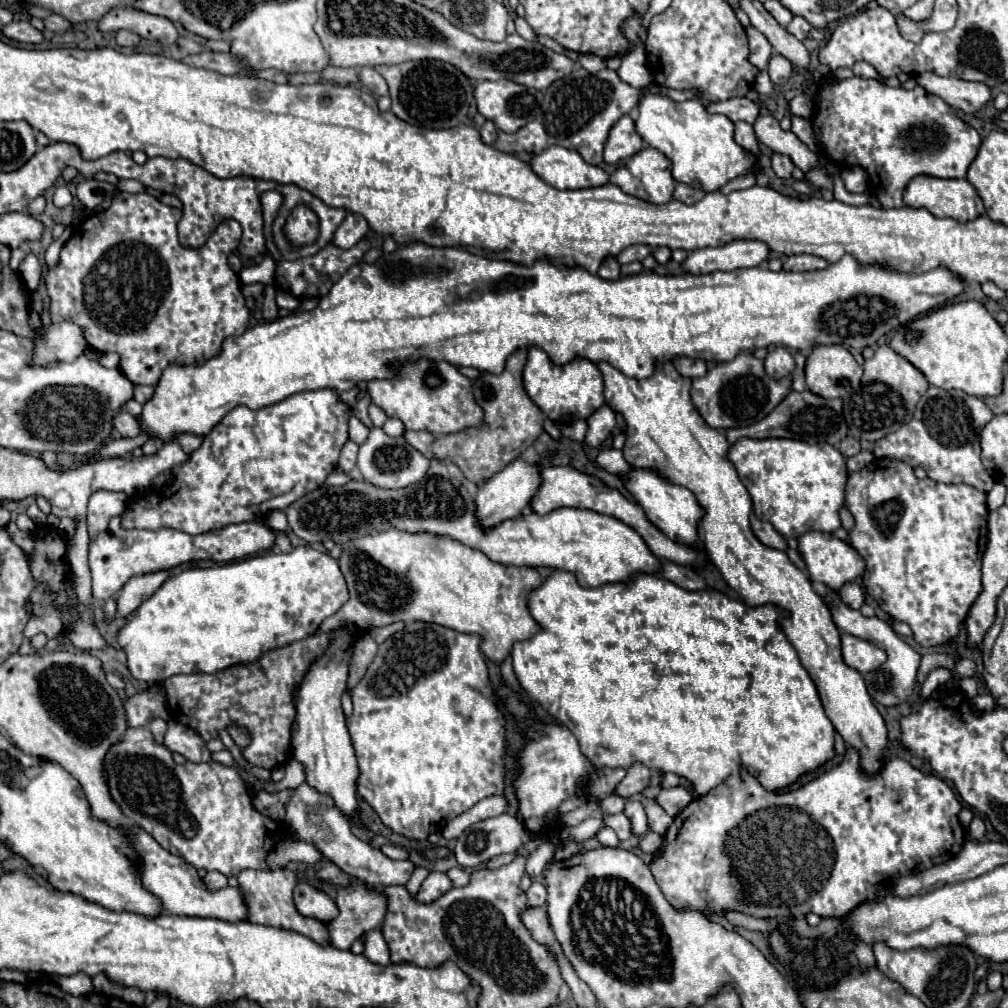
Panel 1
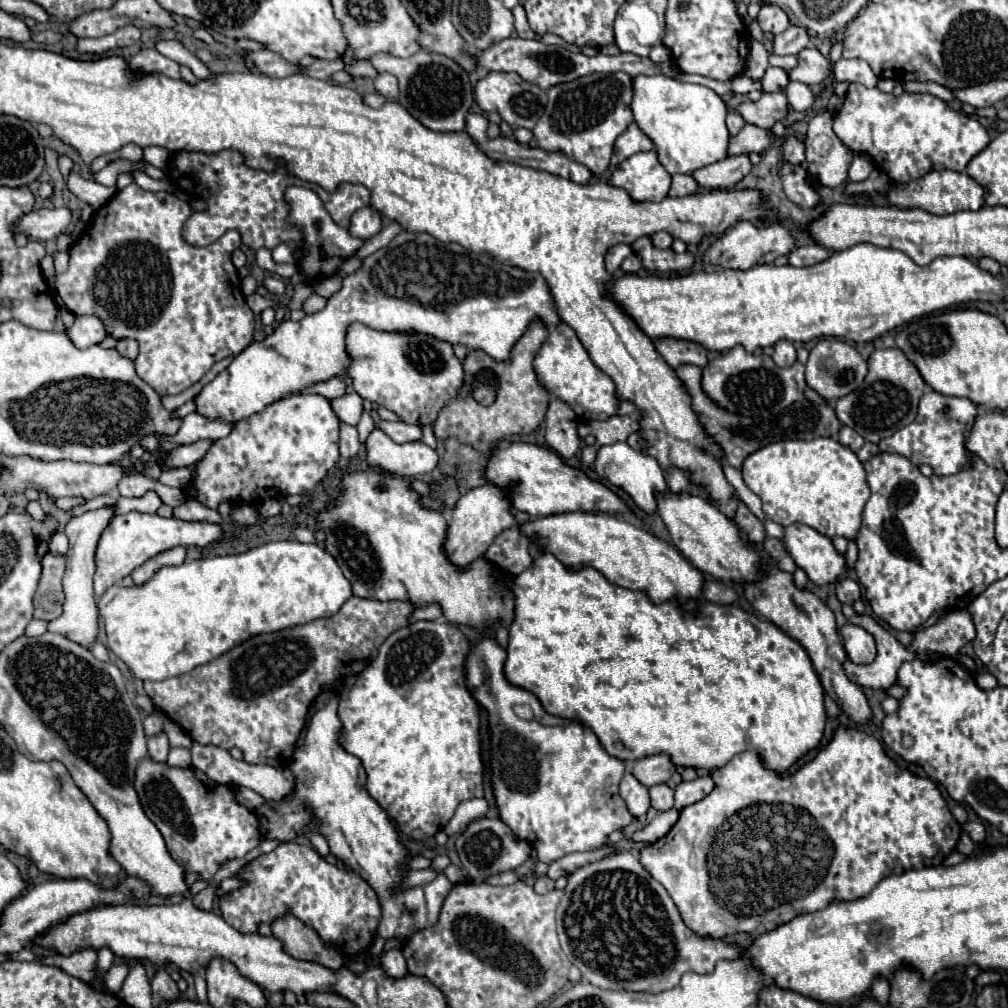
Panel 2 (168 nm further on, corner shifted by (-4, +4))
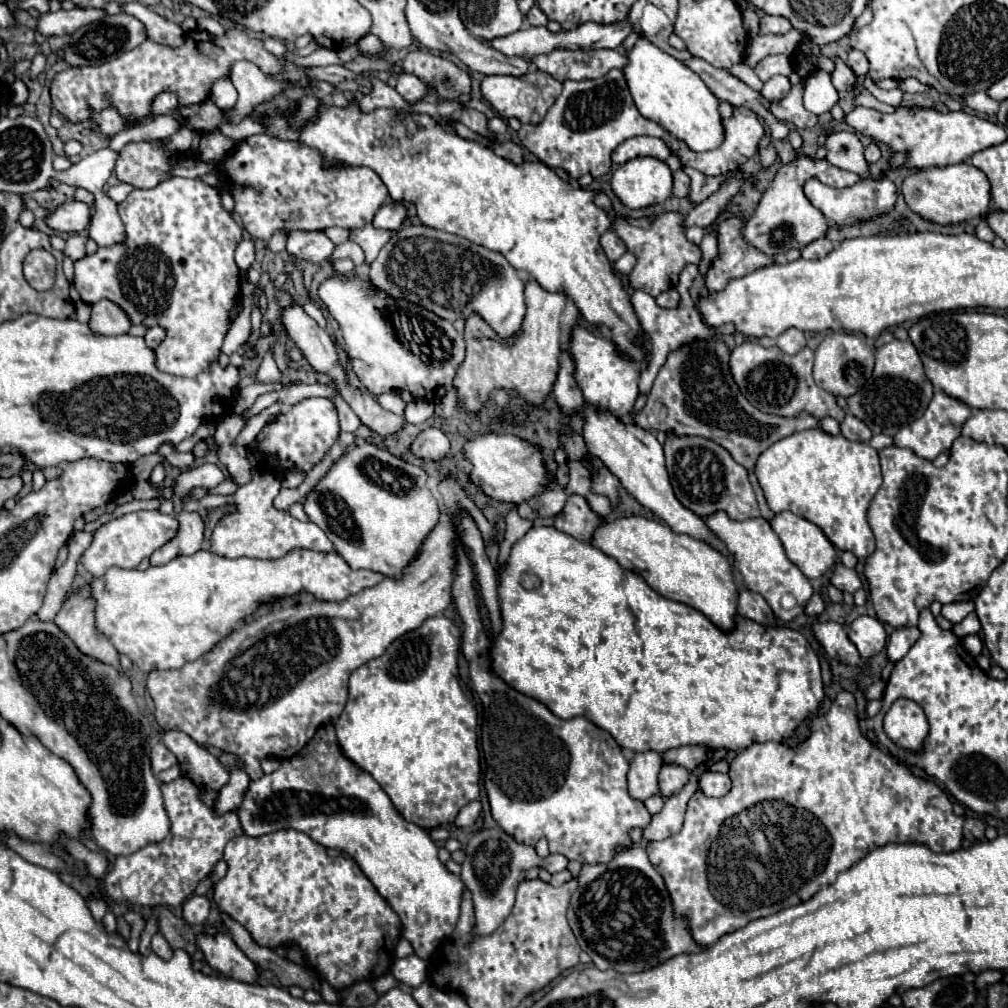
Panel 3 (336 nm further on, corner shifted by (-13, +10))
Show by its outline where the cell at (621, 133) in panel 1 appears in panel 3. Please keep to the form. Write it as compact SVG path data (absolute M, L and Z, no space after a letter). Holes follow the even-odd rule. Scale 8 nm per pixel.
M643 135L643 137L631 137L627 141L623 141L611 155L613 163L621 165L629 159L635 159L635 157L657 157L657 159L667 159L671 155L671 149L667 147L665 141L661 141L659 137L649 137L649 135Z

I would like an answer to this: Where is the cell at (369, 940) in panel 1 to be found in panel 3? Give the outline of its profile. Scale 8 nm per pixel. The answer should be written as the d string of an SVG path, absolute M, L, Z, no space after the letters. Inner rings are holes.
M417 955L395 959L395 963L391 965L391 973L399 983L417 987L427 979L427 961L419 959Z

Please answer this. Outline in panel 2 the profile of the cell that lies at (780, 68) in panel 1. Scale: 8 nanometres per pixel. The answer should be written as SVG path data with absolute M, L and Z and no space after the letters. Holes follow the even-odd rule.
M770 67L764 73L764 79L760 83L762 83L762 91L764 93L782 91L788 85L788 73L784 69L780 69L780 67Z

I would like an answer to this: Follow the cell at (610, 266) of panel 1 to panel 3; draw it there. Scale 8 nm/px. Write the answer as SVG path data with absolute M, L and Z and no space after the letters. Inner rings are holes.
M607 231L607 233L603 233L603 237L601 237L601 245L603 245L603 249L605 249L605 253L607 253L607 257L609 257L611 263L615 263L615 261L627 251L627 249L625 249L625 243L617 237L615 231Z

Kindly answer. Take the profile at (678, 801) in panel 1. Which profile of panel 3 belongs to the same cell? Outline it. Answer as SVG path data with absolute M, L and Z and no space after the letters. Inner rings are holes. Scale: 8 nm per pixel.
M705 771L699 777L699 791L703 791L707 797L721 797L731 789L731 779L725 773L709 773Z

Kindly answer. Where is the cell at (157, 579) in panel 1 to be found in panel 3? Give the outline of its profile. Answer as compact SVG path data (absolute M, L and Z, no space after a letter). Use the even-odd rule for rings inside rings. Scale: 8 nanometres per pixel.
M181 511L175 515L179 519L177 535L151 555L151 565L165 565L179 555L193 555L203 545L203 515Z

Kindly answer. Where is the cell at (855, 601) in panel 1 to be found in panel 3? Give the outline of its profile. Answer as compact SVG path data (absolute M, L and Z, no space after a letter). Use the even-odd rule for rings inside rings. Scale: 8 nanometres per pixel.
M837 563L833 571L835 571L835 573L833 573L831 583L833 583L837 589L849 591L849 593L855 593L857 589L861 589L861 579L859 579L859 575L857 575L855 569L847 569L845 565Z

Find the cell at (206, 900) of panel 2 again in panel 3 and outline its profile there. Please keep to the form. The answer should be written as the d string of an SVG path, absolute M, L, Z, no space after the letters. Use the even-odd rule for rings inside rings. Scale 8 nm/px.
M191 895L185 903L183 903L183 919L191 925L191 927L201 927L207 921L211 909L211 899L205 895Z

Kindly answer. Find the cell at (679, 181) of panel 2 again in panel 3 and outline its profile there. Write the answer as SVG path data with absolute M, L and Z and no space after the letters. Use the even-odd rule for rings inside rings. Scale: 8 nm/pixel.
M683 169L673 173L673 195L675 197L687 197L691 191L691 179L685 175Z

